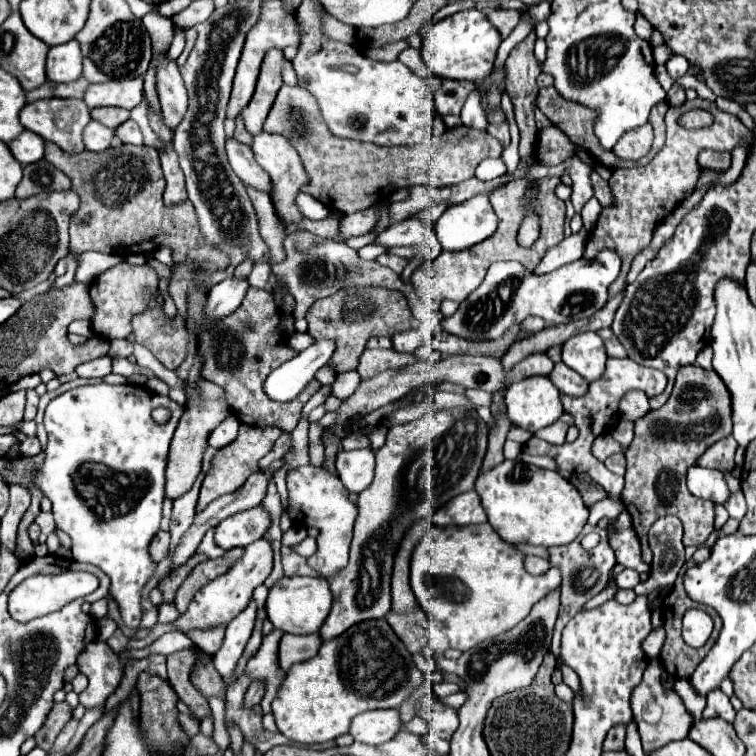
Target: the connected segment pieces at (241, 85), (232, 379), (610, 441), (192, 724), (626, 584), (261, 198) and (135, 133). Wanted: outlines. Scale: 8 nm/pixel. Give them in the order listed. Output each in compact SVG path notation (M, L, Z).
M264 2L258 22L254 24L254 28L246 36L242 56L240 56L240 62L236 68L236 76L234 76L234 84L232 84L232 96L228 102L228 116L230 118L236 118L240 114L240 110L246 106L246 102L250 102L266 52L272 48L286 48L286 46L298 46L298 26L294 26L292 14L284 10L282 2Z
M196 282L196 286L190 286L186 330L196 336L198 352L202 354L202 376L224 388L226 400L230 402L230 408L240 422L258 428L276 426L282 432L292 432L302 416L302 406L320 388L320 382L310 382L310 386L306 386L306 390L302 390L296 400L290 400L286 404L266 398L262 390L262 382L266 380L266 376L282 362L296 356L296 352L284 344L286 340L276 334L282 312L276 308L272 294L252 286L248 288L248 294L244 296L238 310L234 310L234 314L228 314L214 322L204 312L206 298L208 290L202 284Z
M606 432L606 434L602 434L602 436L598 436L598 438L594 440L592 452L594 452L594 456L598 456L598 458L604 462L610 454L620 452L620 444L610 436L610 432Z
M178 714L178 720L180 720L180 726L182 726L190 736L198 734L198 730L200 730L200 720L198 720L198 718L192 718L192 716L188 716L188 714Z
M622 570L620 574L616 574L618 588L634 588L638 582L640 582L640 576L634 570Z
M246 188L248 190L248 196L254 204L254 210L256 210L256 216L258 216L258 228L260 228L260 234L264 238L264 242L268 244L270 252L272 252L272 258L274 262L280 262L284 258L284 250L282 250L282 240L286 236L276 212L274 212L274 206L270 202L270 198L266 196L266 192L260 192L256 188Z
M126 120L122 126L116 128L114 134L120 136L120 140L124 144L138 144L138 146L144 144L144 136L142 136L142 132L134 120Z

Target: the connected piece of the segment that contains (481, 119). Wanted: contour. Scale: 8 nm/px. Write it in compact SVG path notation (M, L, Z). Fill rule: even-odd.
M476 85L476 88L469 94L461 110L460 118L463 125L486 131L488 121L484 116L485 112L481 104L479 88L480 85Z

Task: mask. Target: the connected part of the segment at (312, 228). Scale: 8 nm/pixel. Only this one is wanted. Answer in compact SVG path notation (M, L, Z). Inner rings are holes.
M330 212L328 218L320 220L320 222L314 222L314 220L308 220L304 218L302 224L300 224L304 230L316 234L316 236L322 236L322 238L328 238L328 240L334 240L338 234L340 234L340 224L336 222L336 212Z

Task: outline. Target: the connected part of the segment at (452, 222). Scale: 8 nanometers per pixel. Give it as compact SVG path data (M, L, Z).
M488 194L450 206L436 222L434 232L442 250L464 250L494 234L498 218L488 202Z

